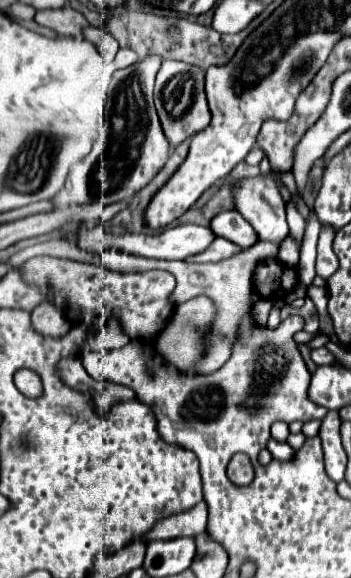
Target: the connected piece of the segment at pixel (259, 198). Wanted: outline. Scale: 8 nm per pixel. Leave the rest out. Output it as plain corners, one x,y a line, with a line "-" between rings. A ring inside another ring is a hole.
264,159
259,164
260,170
264,172
258,178
246,178
238,182
238,190
236,190
236,210
252,224
252,228
258,232
260,240
272,242
276,246
280,246
284,242
284,238
288,236
288,224
286,224
286,202
280,196
280,190
276,186
276,182
272,180
270,172
269,159

